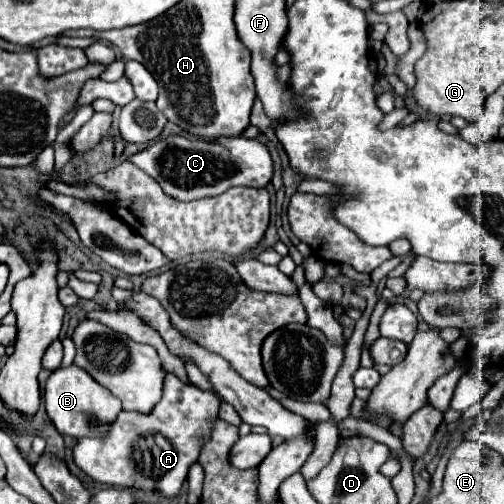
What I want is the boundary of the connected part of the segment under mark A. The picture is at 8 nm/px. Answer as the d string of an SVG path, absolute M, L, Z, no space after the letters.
M165 371L163 397L151 413L121 411L103 437L77 439L73 447L73 461L99 483L161 491L165 497L173 497L187 479L189 467L197 463L201 447L211 437L213 423L219 417L219 405L221 401L213 391L203 391L195 383L185 383L175 373Z

